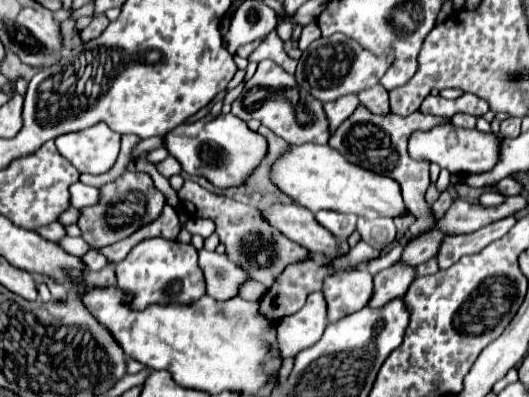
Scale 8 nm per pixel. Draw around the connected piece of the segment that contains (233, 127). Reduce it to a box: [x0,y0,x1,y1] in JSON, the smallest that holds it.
[163,114,267,188]

